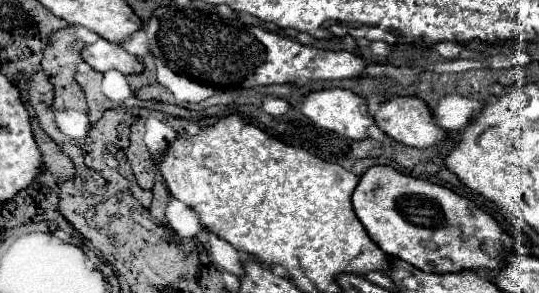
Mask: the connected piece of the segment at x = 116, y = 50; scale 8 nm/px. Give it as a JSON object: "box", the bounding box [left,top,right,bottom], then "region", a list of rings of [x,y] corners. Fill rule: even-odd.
{"box":[81,39,143,75],"region":[[[97,39],[95,43],[85,45],[81,49],[81,57],[95,71],[117,69],[123,75],[131,75],[131,73],[141,73],[143,71],[143,65],[135,59],[135,55],[129,55],[127,51],[123,51],[117,45],[111,45],[105,39]]]}

